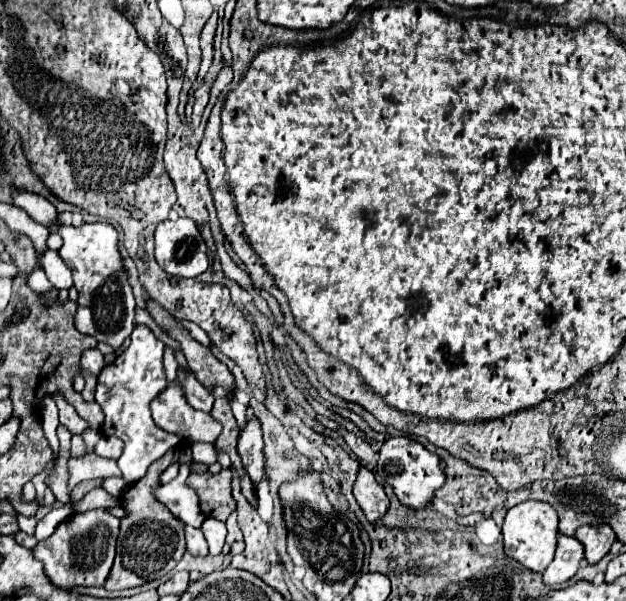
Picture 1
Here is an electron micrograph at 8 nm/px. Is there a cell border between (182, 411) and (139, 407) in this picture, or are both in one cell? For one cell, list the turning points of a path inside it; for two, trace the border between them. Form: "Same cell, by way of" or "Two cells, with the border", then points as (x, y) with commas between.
Two cells, with the border (169, 385), (150, 404), (150, 412), (153, 421), (163, 431), (180, 435), (184, 437), (186, 442)

